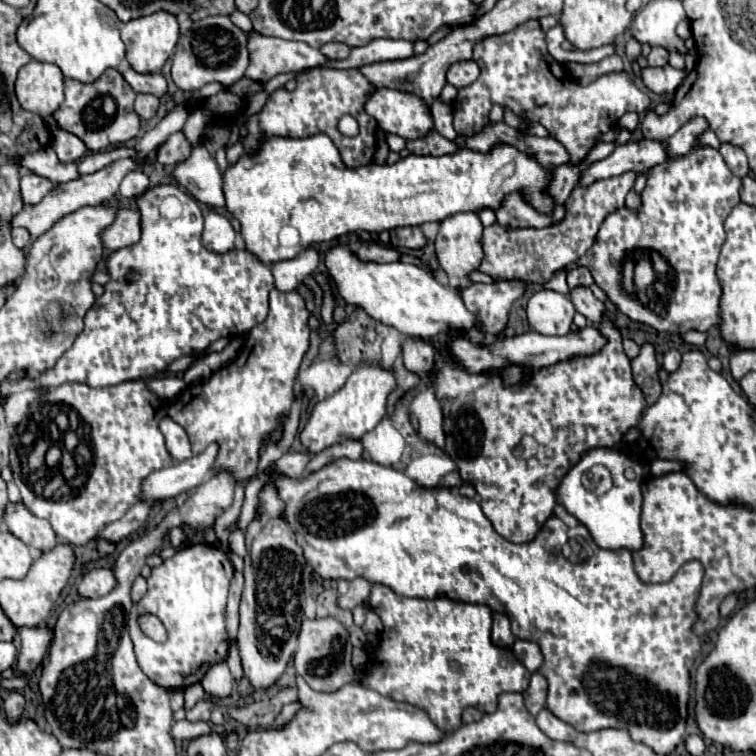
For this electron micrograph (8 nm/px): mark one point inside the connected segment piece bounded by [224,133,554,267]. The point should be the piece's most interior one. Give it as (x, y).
(328, 200)

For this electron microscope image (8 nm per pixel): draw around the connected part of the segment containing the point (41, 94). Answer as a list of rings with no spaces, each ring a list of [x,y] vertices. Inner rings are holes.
[[[30,61],[18,71],[16,97],[26,111],[46,119],[64,101],[64,75],[52,63]]]

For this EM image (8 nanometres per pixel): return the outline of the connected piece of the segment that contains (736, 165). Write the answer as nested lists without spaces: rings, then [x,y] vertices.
[[[722,143],[720,147],[720,155],[724,157],[726,165],[730,167],[730,171],[736,175],[736,177],[746,177],[748,175],[748,159],[744,155],[744,151],[740,147],[734,147],[730,143]]]

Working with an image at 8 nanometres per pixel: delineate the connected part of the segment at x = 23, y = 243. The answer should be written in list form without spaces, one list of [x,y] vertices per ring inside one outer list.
[[[24,227],[12,229],[12,241],[14,241],[16,247],[26,249],[30,245],[30,233],[28,233],[28,229],[24,229]]]

